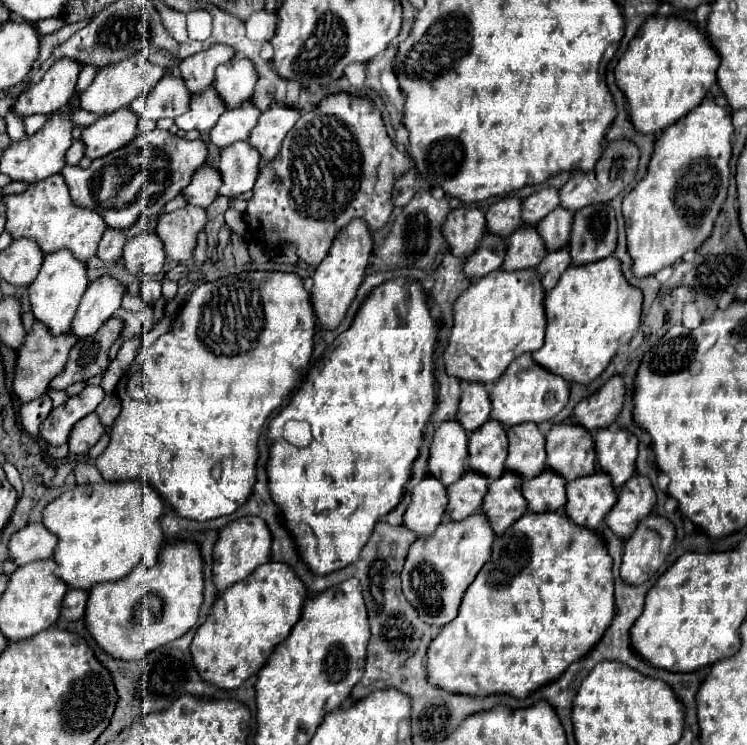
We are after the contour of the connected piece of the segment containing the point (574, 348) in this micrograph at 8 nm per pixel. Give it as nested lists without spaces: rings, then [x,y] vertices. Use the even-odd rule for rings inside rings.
[[[609,256],[609,260],[585,264],[585,268],[569,266],[557,288],[545,292],[545,344],[533,352],[533,360],[567,382],[593,382],[607,368],[619,344],[627,344],[635,336],[641,320],[641,302],[641,290],[629,286],[617,258]]]

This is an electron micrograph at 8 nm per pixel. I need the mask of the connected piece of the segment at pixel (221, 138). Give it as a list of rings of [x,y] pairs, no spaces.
[[[249,100],[249,104],[243,104],[241,108],[225,110],[221,114],[221,118],[217,120],[217,124],[211,128],[209,142],[215,144],[217,148],[225,148],[225,146],[231,146],[233,142],[247,140],[249,132],[253,130],[253,124],[257,124],[259,116],[261,116],[261,112],[253,106],[251,100]]]

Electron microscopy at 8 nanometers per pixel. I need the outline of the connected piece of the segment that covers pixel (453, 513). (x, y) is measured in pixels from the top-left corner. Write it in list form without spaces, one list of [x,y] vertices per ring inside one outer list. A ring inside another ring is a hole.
[[[465,472],[465,476],[461,476],[461,480],[457,480],[457,484],[451,484],[447,488],[447,518],[449,520],[463,520],[467,516],[471,516],[473,512],[477,512],[481,508],[481,500],[487,492],[489,480],[485,480],[485,476],[477,476],[477,472]]]

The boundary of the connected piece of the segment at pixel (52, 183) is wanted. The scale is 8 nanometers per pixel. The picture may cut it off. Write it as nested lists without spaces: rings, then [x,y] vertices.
[[[61,174],[49,176],[43,182],[31,184],[21,194],[7,194],[3,196],[3,204],[7,206],[7,224],[5,230],[17,238],[31,238],[37,242],[37,246],[45,252],[57,252],[57,250],[69,250],[79,262],[87,262],[91,256],[95,256],[97,244],[105,232],[105,222],[85,208],[77,208],[69,196],[69,188]]]

